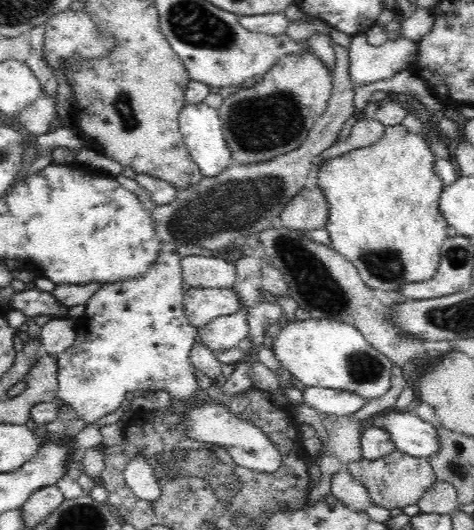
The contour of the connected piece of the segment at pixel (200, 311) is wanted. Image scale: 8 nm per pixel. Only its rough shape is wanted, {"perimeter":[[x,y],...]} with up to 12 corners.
{"perimeter":[[186,288],[194,327],[240,309],[232,288]]}

